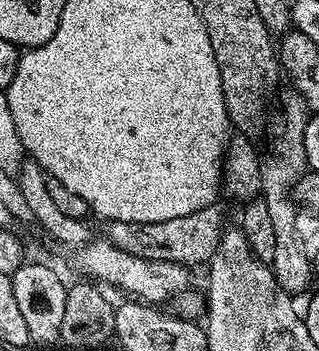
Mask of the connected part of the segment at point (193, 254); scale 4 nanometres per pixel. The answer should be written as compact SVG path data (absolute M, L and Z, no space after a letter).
M209 206L202 210L194 210L194 214L182 214L182 218L166 218L162 222L122 222L121 220L107 221L106 238L118 250L126 250L126 254L134 254L134 258L174 262L185 266L192 264L207 265L212 259L214 250L222 238L226 221L219 212L219 207Z

